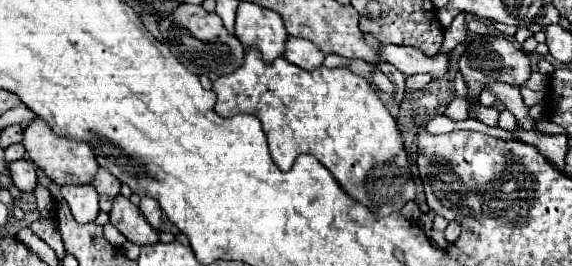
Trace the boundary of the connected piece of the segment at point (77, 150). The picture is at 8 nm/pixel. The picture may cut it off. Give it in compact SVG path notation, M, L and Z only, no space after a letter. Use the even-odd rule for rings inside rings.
M34 119L23 132L24 147L30 155L30 159L58 185L84 185L90 183L98 171L98 163L96 157L90 149L88 143L80 143L80 141L72 141L72 139L62 139L56 137L48 123L44 123L42 119Z

